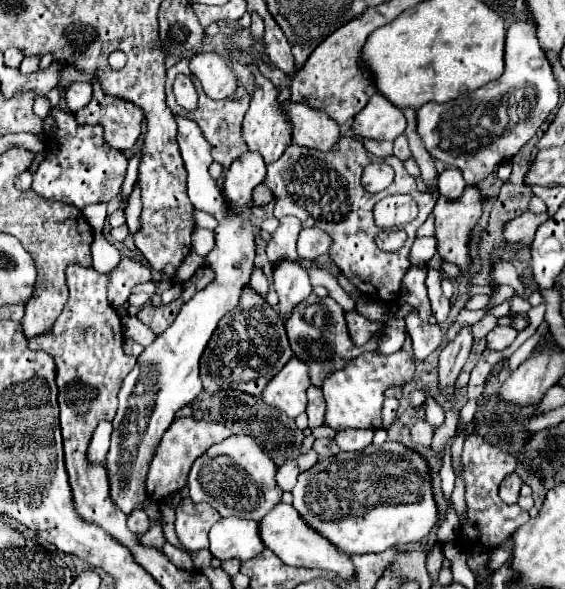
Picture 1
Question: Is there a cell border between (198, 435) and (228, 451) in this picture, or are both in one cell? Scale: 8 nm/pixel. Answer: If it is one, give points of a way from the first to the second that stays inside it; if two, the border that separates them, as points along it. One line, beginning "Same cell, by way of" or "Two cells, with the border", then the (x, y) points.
Two cells, with the border (187, 485), (188, 475), (194, 461), (210, 447), (216, 446), (216, 443), (224, 442), (224, 439), (233, 434)

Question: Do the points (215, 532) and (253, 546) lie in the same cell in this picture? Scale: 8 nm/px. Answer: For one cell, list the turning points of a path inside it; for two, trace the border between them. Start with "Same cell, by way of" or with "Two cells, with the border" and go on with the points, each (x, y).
Same cell, by way of (234, 534)

